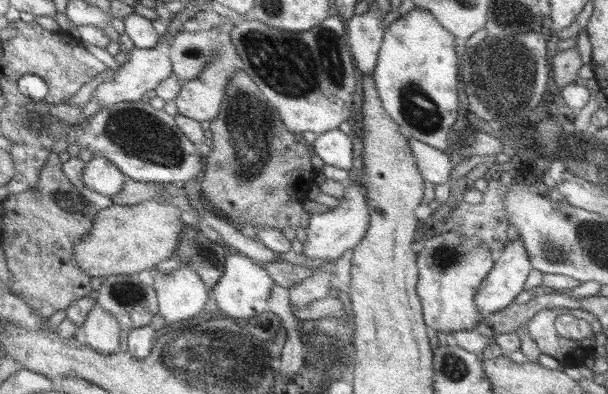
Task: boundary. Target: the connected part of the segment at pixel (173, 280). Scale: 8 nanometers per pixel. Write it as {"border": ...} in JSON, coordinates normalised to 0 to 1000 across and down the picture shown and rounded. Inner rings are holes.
{"border":[[[313,678],[293,680],[275,698],[253,683],[250,695],[262,749],[262,797],[273,810],[275,825],[296,810],[316,810],[339,784],[347,731],[332,698]]]}

